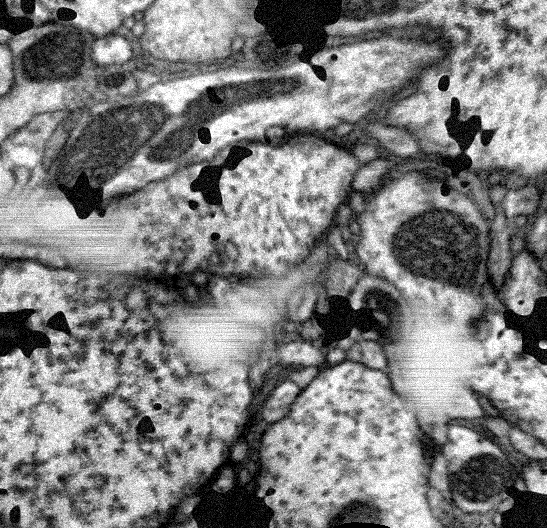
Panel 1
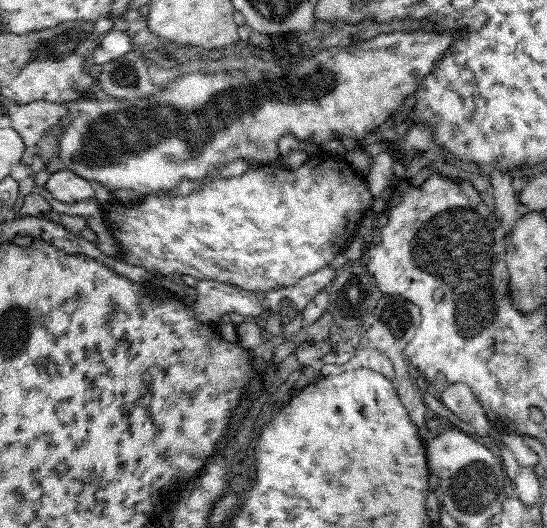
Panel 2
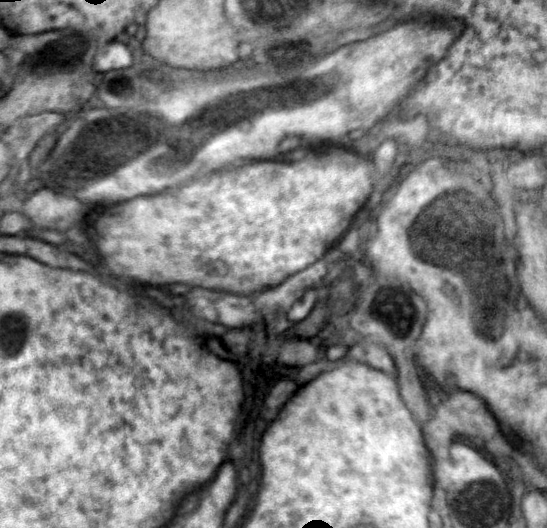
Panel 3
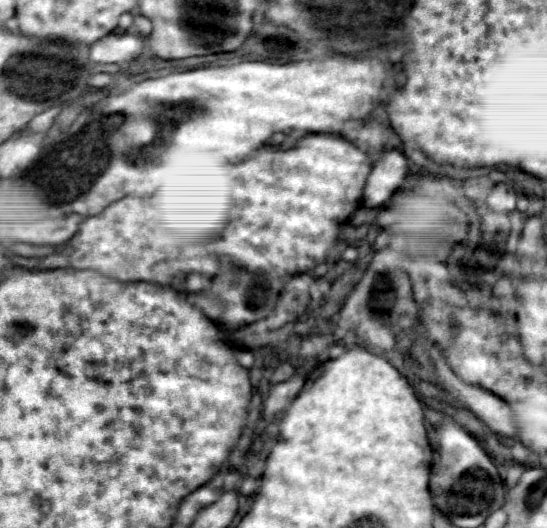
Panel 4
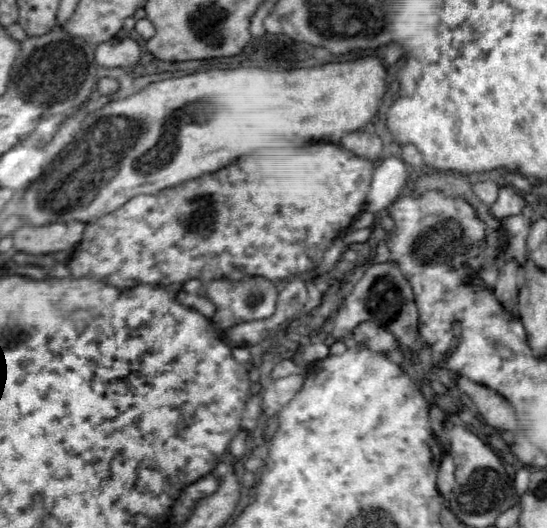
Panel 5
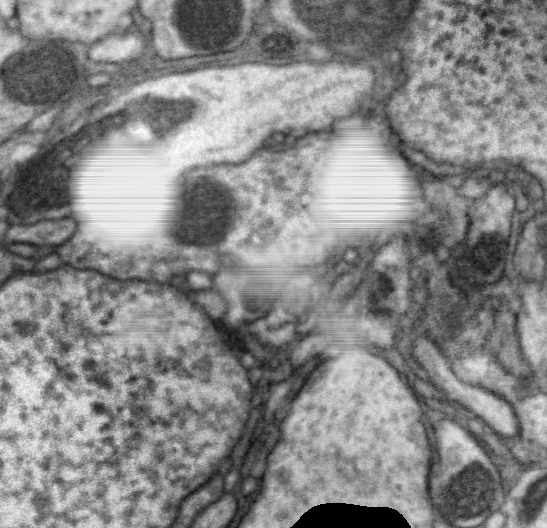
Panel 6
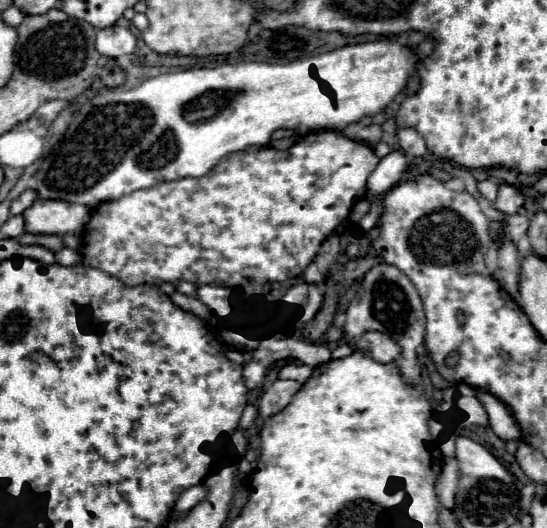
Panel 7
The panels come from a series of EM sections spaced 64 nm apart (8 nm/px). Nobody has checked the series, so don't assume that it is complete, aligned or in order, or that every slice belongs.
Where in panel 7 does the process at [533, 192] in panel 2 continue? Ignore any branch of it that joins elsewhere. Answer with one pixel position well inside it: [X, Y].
[510, 200]

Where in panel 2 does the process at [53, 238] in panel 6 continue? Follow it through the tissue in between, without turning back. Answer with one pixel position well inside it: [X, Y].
[68, 186]

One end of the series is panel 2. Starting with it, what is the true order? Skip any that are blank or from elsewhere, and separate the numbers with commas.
2, 3, 1, 7, 5, 4, 6

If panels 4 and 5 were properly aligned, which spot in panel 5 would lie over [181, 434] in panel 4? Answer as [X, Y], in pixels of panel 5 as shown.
[180, 428]

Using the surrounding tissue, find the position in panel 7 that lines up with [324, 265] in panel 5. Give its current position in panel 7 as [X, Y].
[324, 261]

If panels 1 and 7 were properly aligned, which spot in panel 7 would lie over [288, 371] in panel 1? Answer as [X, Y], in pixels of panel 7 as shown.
[285, 368]

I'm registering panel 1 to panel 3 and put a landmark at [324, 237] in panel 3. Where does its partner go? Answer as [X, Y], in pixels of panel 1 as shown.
[313, 227]

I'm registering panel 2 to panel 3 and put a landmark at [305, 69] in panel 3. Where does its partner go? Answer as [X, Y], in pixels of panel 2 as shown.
[295, 63]

